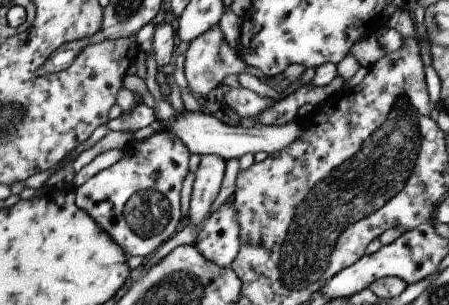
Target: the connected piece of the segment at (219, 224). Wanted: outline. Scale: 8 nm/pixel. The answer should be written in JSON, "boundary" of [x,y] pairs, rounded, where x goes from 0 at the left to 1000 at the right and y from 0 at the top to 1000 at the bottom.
{"boundary":[[[519,659],[490,672],[468,705],[432,807],[457,849],[488,875],[506,875],[521,859],[535,820],[535,738]]]}

